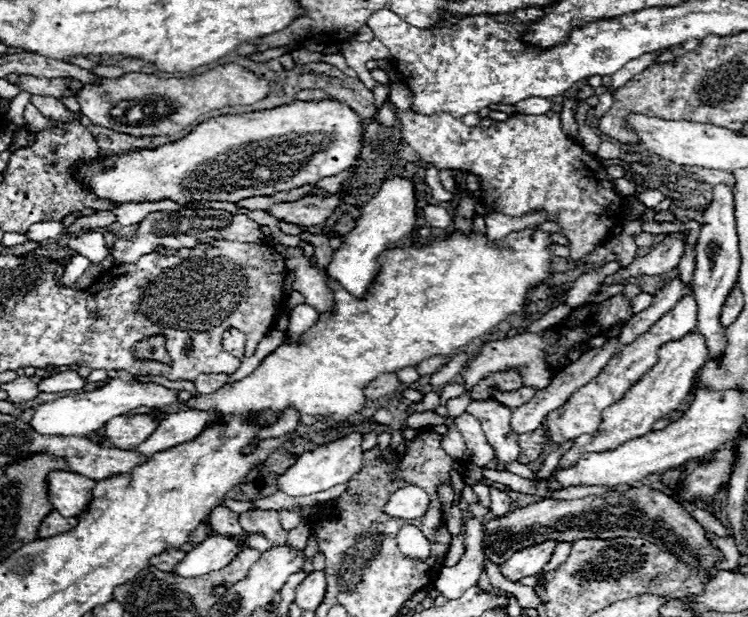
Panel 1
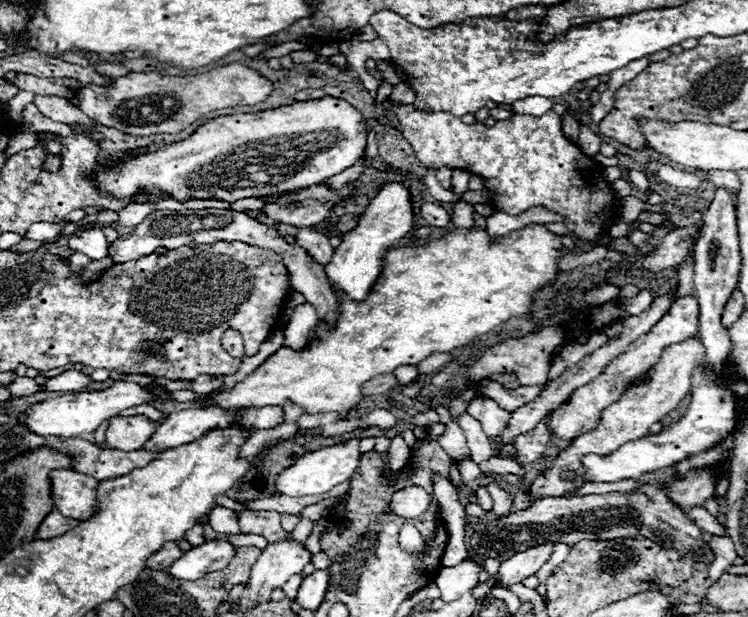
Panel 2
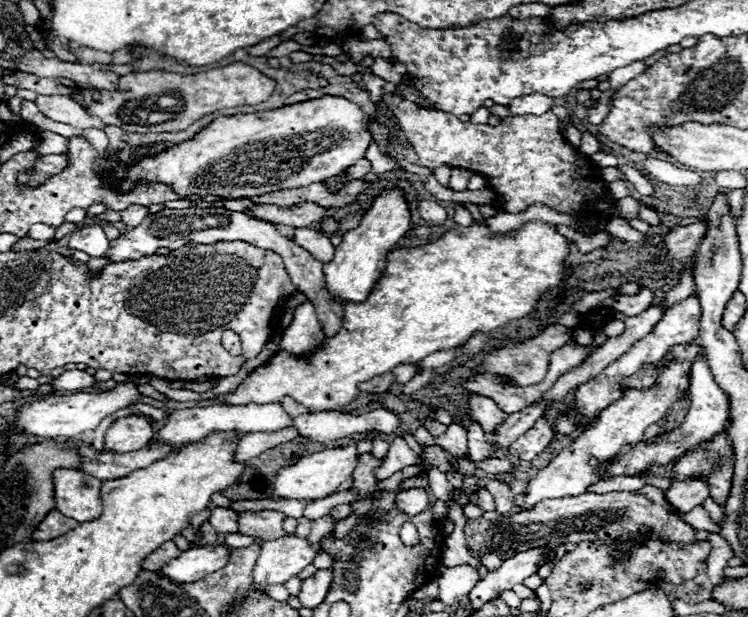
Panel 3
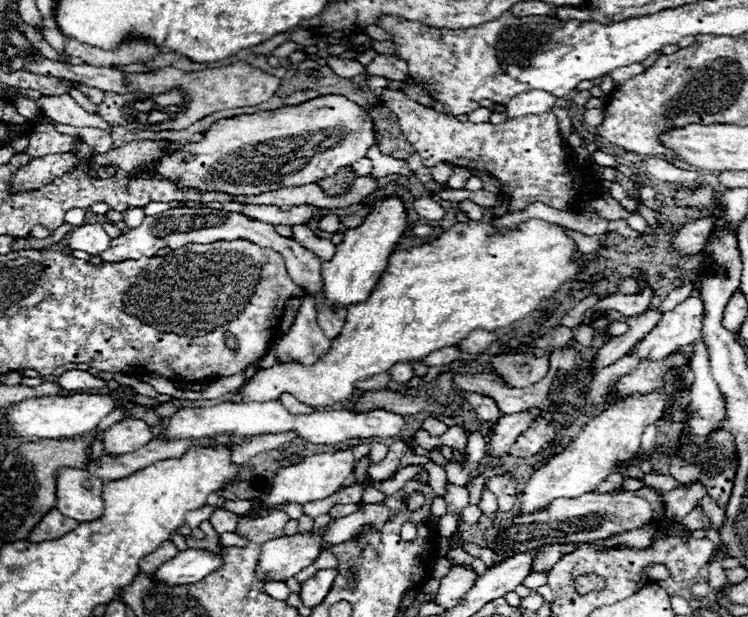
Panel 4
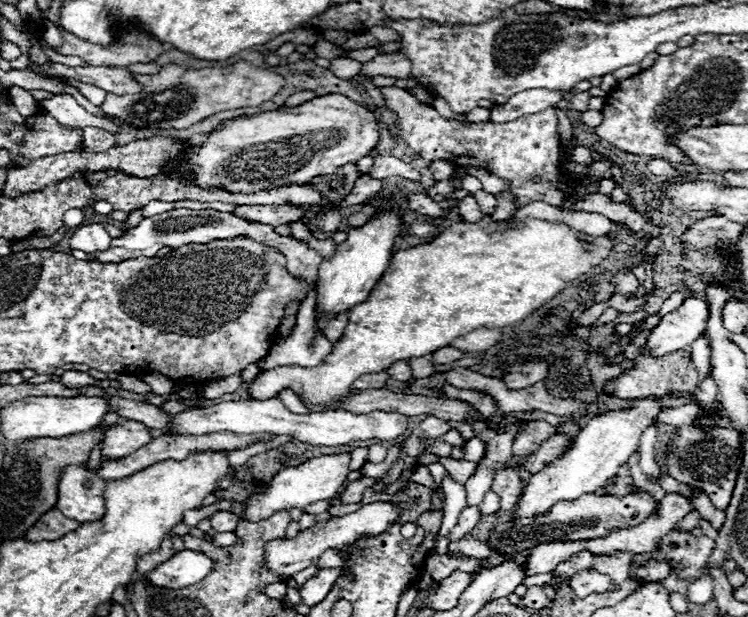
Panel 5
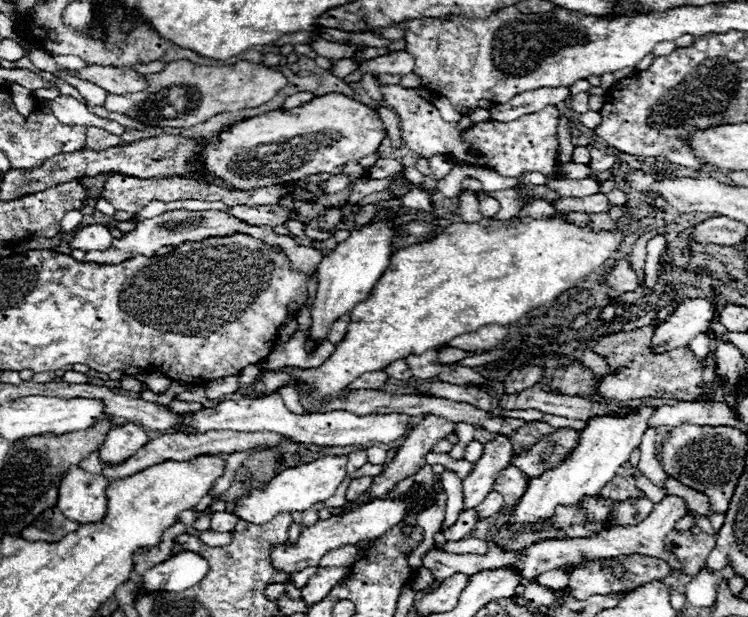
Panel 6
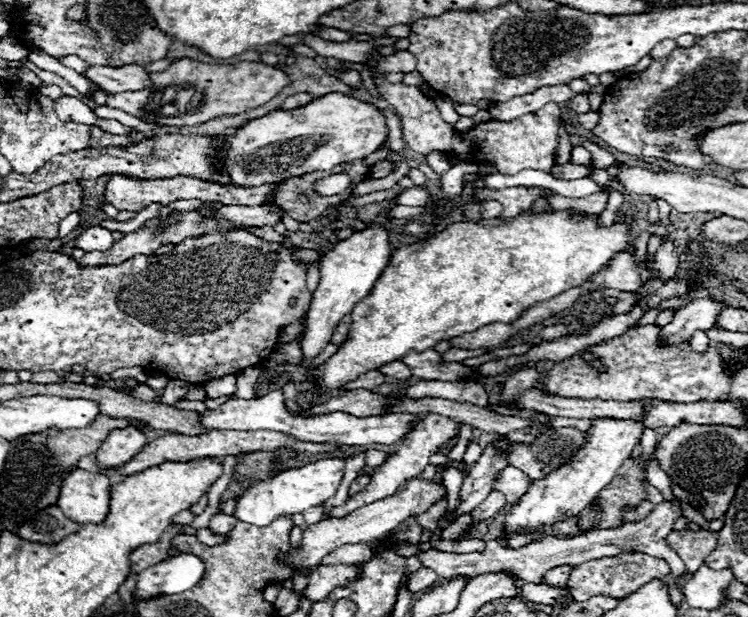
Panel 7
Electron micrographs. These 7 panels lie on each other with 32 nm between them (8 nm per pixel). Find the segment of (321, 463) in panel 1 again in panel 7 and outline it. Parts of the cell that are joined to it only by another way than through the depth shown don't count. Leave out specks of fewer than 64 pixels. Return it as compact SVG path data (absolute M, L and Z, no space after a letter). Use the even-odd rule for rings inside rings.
M326 458L326 460L318 460L318 462L312 462L312 464L302 466L302 468L284 470L284 472L276 474L274 478L268 478L264 482L250 486L248 492L244 492L238 498L234 514L242 522L248 522L254 526L268 526L278 516L304 512L316 504L322 504L330 496L334 496L338 484L342 482L344 464L346 464L344 458Z

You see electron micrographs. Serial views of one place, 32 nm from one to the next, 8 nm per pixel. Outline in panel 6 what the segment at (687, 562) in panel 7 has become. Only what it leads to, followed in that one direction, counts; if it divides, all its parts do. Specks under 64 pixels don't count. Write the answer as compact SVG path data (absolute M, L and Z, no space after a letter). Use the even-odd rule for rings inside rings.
M672 530L664 538L664 546L668 552L672 552L680 562L682 562L682 572L684 576L696 576L704 566L708 554L716 546L716 538L708 534L698 534L694 536L690 530Z

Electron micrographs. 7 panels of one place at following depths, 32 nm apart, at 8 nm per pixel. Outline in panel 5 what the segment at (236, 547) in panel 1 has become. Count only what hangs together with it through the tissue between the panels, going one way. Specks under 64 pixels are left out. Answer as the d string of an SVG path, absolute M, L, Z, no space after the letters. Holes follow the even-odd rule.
M182 550L176 556L172 556L172 560L160 564L156 572L148 572L146 578L154 586L186 588L208 576L214 570L214 566L216 566L214 560L208 558L206 554L194 550Z

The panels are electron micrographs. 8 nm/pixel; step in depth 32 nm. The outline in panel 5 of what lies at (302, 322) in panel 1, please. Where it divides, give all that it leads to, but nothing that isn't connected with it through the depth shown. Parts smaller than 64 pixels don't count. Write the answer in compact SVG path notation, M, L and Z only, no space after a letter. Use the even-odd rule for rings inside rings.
M316 290L308 291L308 298L300 304L296 314L296 326L292 328L290 336L276 342L268 356L258 362L260 370L298 364L298 366L316 366L324 354L330 354L332 342L316 332Z

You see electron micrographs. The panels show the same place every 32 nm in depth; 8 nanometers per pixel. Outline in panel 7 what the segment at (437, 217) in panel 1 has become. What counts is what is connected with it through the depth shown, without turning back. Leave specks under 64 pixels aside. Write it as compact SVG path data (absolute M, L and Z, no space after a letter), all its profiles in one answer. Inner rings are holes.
M414 186L414 188L408 188L402 194L398 194L396 202L404 204L404 206L424 206L428 196L430 194L428 194L428 190L424 186Z

